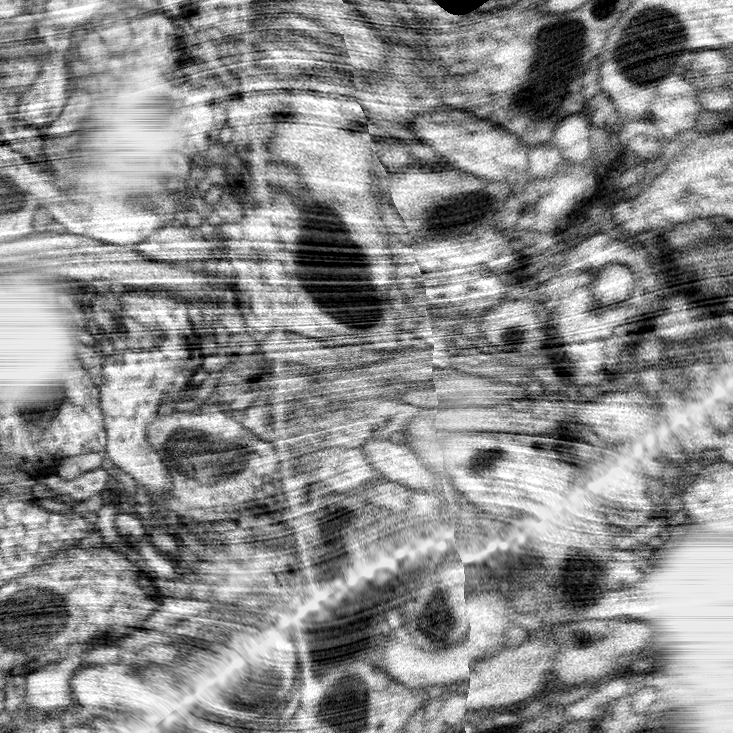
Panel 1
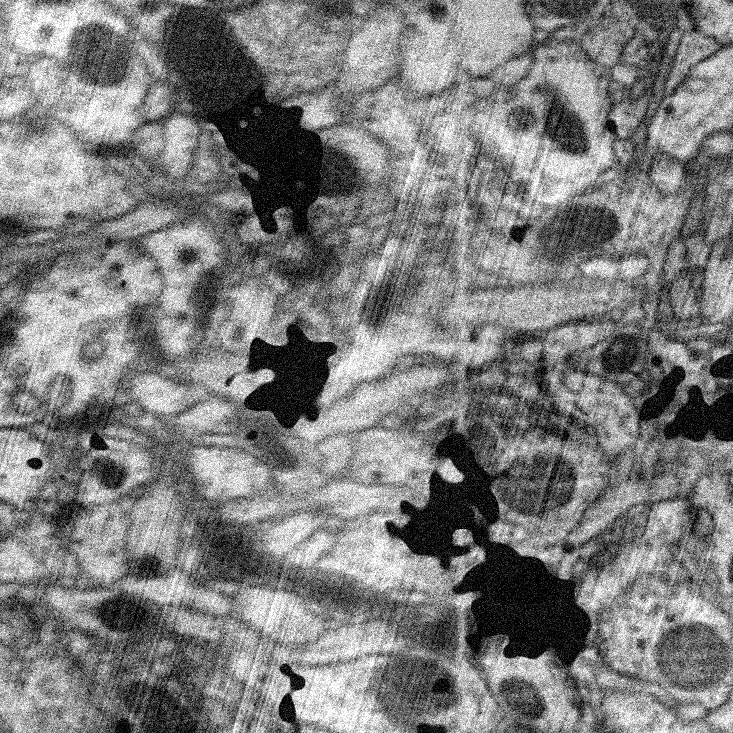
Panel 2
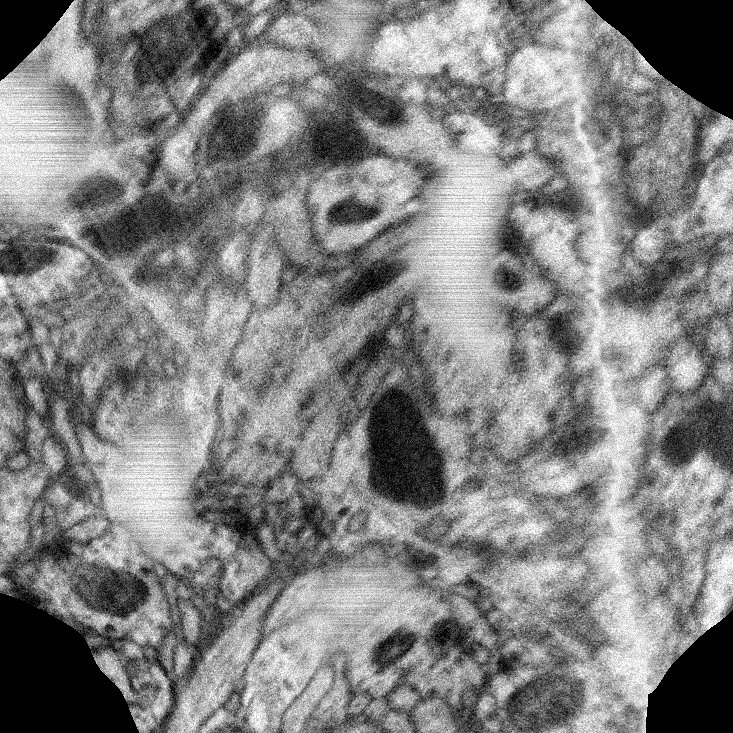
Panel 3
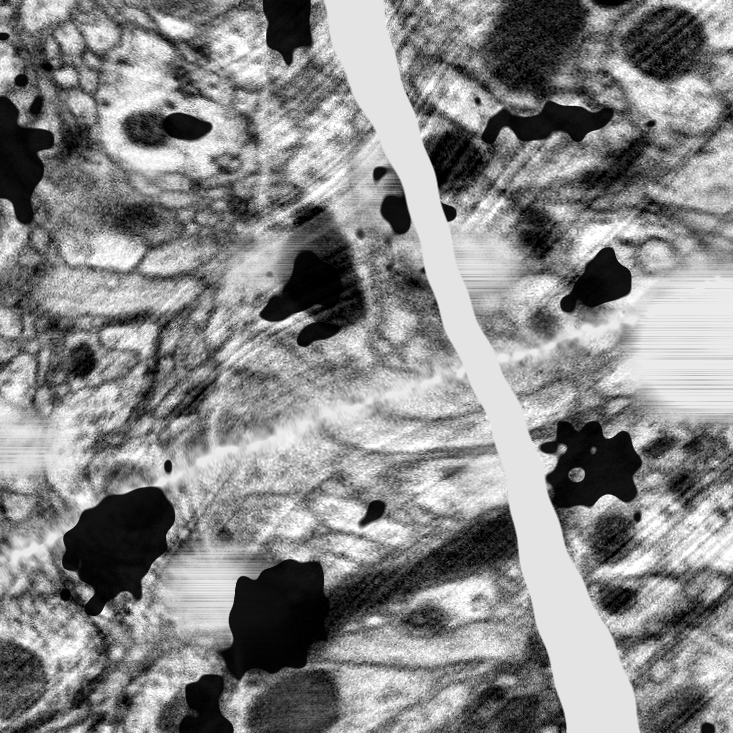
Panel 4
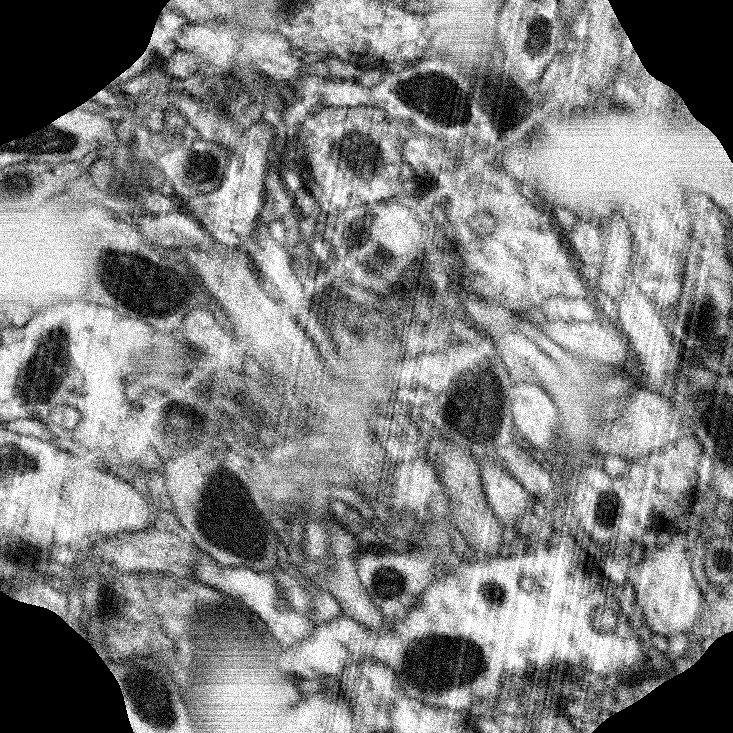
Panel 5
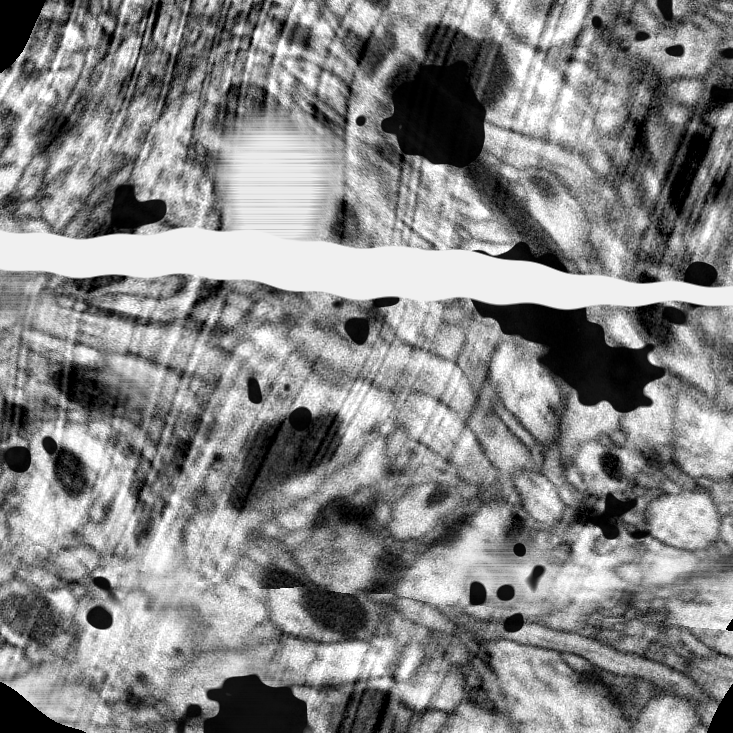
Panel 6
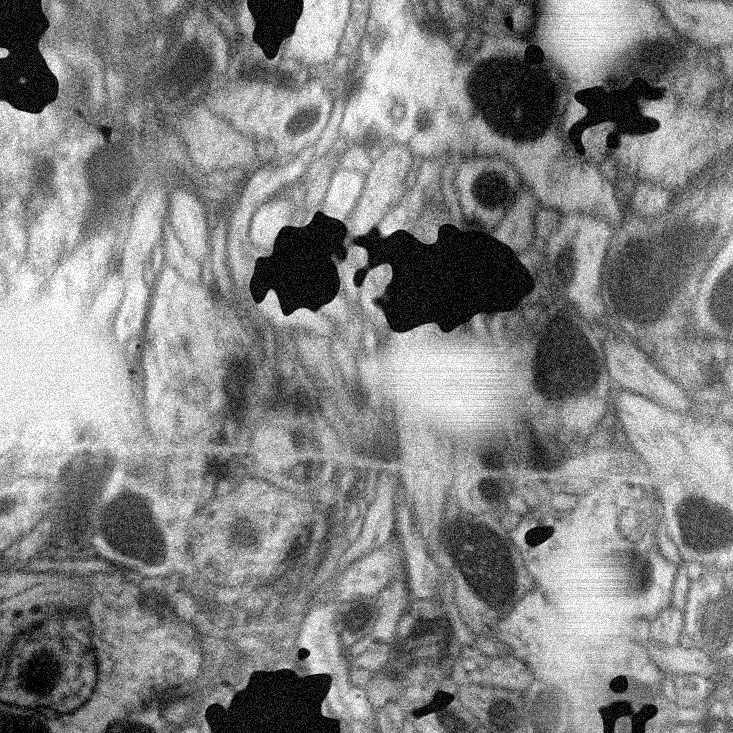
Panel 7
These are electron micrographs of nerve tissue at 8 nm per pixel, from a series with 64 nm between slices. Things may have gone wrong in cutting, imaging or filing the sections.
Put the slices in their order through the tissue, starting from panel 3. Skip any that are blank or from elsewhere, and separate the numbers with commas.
3, 1, 4, 6, 2, 5, 7

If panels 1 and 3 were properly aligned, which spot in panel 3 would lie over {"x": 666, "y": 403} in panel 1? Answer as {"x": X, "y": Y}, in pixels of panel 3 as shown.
{"x": 550, "y": 164}

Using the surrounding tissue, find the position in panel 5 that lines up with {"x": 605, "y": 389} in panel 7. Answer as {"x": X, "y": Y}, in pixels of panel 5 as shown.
{"x": 180, "y": 515}

